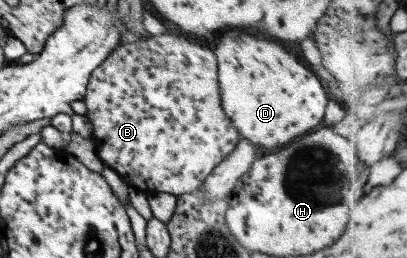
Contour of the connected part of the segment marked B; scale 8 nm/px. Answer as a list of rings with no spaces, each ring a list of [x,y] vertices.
[[[172,30],[166,31],[158,36],[149,36],[140,40],[128,39],[114,48],[114,51],[95,70],[92,70],[88,83],[86,84],[85,94],[82,103],[86,107],[85,116],[92,125],[91,135],[93,136],[96,155],[102,163],[113,170],[121,179],[133,189],[144,193],[146,197],[154,193],[162,192],[174,197],[194,192],[210,171],[220,163],[220,160],[227,158],[231,151],[235,149],[240,135],[234,126],[229,123],[229,117],[224,113],[220,105],[219,85],[217,80],[217,61],[214,53],[198,41],[188,41],[190,37],[184,37]]]

